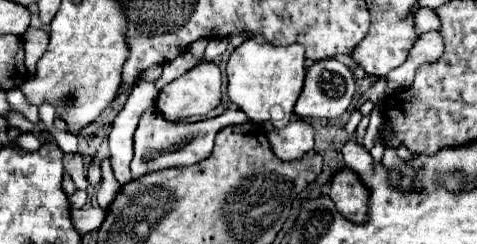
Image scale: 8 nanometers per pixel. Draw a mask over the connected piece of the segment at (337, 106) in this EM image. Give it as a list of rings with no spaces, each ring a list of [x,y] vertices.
[[[335,58],[319,60],[307,68],[303,92],[295,104],[295,114],[301,118],[339,118],[351,104],[355,94],[355,78],[347,66]]]

